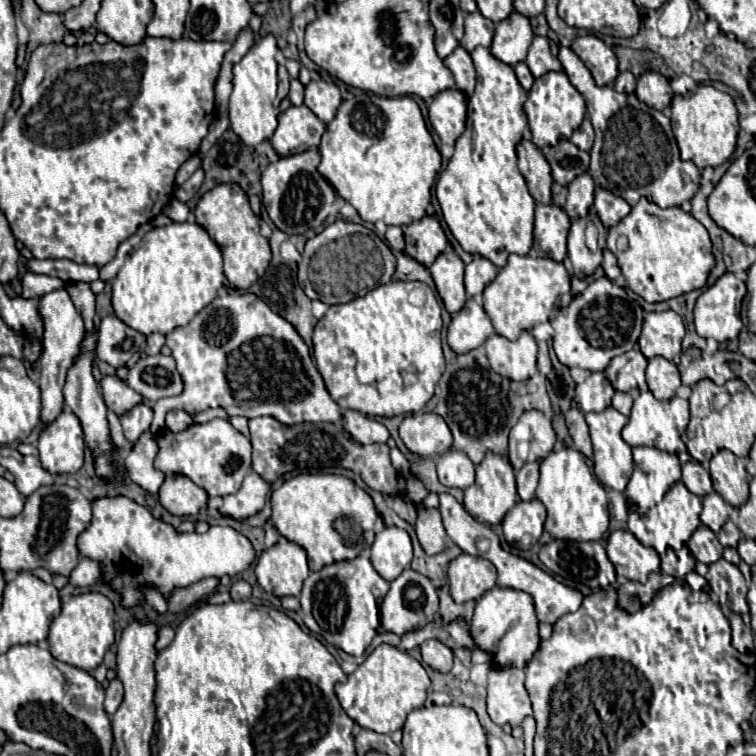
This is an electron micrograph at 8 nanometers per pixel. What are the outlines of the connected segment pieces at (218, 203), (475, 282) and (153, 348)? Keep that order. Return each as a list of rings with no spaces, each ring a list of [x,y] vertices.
[[[219,183],[199,199],[193,213],[197,223],[219,245],[225,261],[225,277],[229,283],[237,289],[249,289],[267,269],[267,263],[271,261],[271,249],[269,241],[259,233],[259,219],[251,211],[245,191],[237,183]]]
[[[475,255],[473,261],[465,267],[465,289],[467,295],[481,295],[487,283],[491,283],[497,275],[497,267],[481,255]]]
[[[153,333],[153,335],[147,337],[147,349],[145,349],[145,353],[147,355],[157,355],[163,345],[165,345],[165,337],[161,333]]]

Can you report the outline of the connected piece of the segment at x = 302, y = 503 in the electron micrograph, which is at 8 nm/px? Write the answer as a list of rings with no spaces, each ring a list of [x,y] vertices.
[[[304,472],[285,480],[279,489],[273,491],[271,507],[273,507],[271,519],[277,527],[277,531],[285,539],[301,545],[307,551],[311,571],[319,571],[323,565],[331,565],[335,561],[353,559],[353,557],[361,555],[363,551],[367,551],[373,543],[375,519],[379,517],[379,513],[373,505],[373,499],[359,485],[355,485],[351,479],[347,479],[343,475],[324,472]]]

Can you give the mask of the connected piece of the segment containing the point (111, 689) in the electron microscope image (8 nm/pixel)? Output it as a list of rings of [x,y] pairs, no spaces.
[[[113,679],[105,691],[105,711],[113,715],[121,705],[121,701],[123,701],[123,685],[119,679]]]

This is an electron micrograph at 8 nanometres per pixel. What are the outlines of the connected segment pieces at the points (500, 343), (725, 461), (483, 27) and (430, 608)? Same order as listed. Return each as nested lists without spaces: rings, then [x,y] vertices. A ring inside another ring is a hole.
[[[523,331],[517,341],[491,335],[485,341],[491,369],[513,381],[527,381],[537,373],[537,343],[529,331]]]
[[[719,451],[709,462],[713,489],[733,507],[741,507],[749,497],[749,475],[745,459],[731,451]]]
[[[479,11],[469,13],[465,17],[465,35],[461,39],[461,47],[467,49],[469,53],[477,47],[489,47],[491,39],[493,39],[493,31],[495,31],[495,23],[491,23],[489,19],[485,19]]]
[[[407,567],[397,579],[391,581],[391,587],[381,601],[381,607],[379,607],[379,615],[383,619],[381,625],[385,631],[403,635],[403,633],[421,629],[427,623],[431,623],[437,613],[437,607],[439,607],[439,597],[437,597],[437,589],[431,583],[431,579],[427,579],[425,575],[419,575],[417,571]]]

